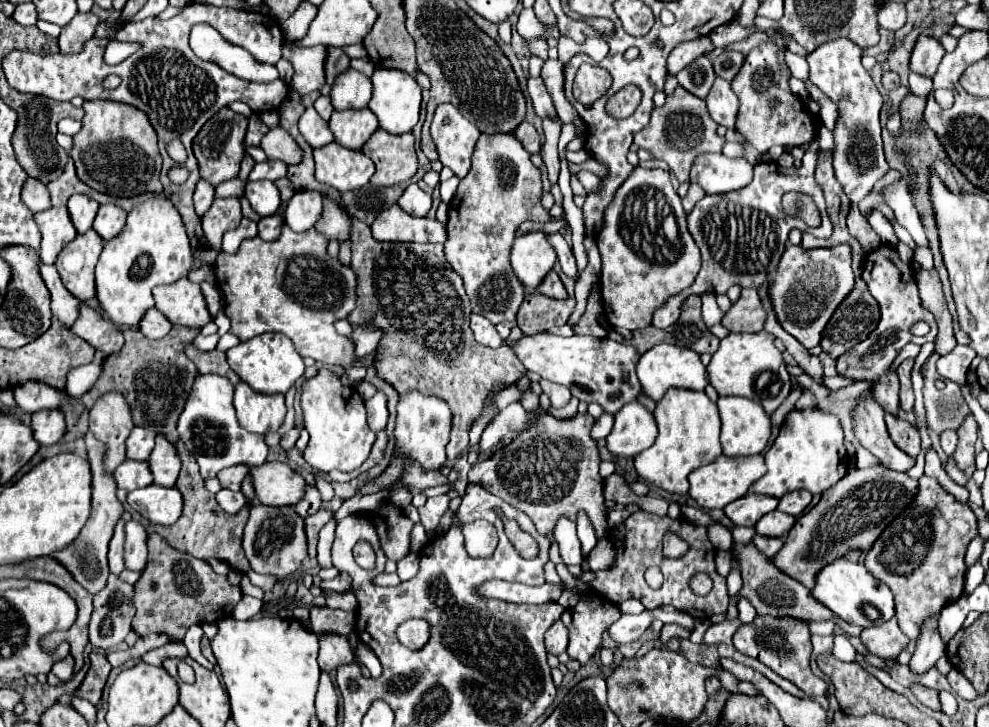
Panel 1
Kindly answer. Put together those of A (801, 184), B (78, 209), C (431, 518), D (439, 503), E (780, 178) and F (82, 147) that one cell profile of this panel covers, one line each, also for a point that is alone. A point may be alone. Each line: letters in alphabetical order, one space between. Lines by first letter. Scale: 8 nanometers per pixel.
A E
B
C D
F

